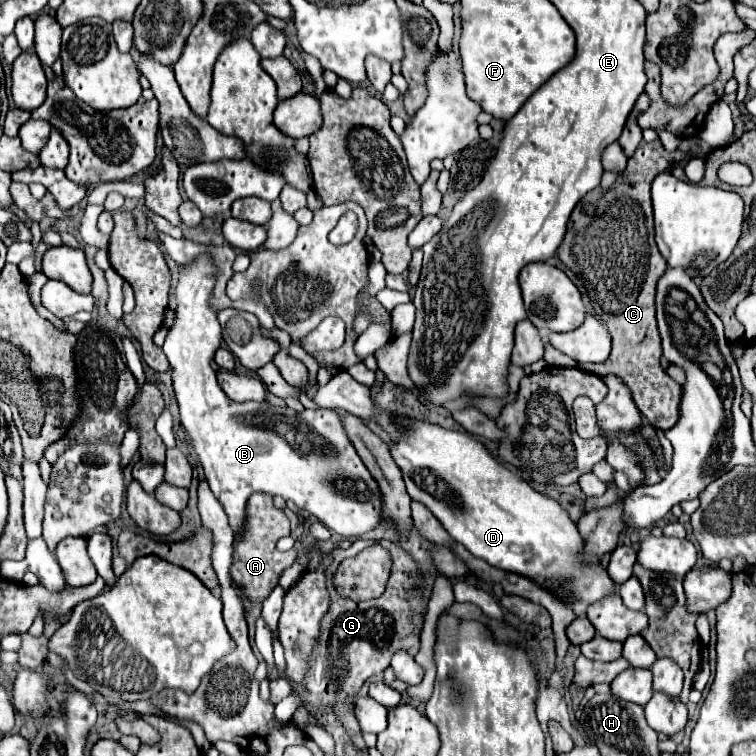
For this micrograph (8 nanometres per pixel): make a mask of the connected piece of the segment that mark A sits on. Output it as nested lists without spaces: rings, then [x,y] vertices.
[[[255,492],[247,504],[247,532],[239,540],[235,540],[235,552],[233,552],[235,556],[233,556],[233,568],[231,568],[231,576],[235,584],[241,586],[251,600],[263,602],[271,594],[271,590],[277,586],[283,570],[287,570],[295,562],[297,558],[295,548],[287,552],[277,550],[279,538],[289,536],[289,532],[291,532],[289,518],[281,508],[275,508],[273,496]]]

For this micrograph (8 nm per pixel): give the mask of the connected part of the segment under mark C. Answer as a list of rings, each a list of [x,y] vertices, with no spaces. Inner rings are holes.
[[[661,140],[641,142],[611,190],[595,188],[579,200],[569,218],[567,234],[557,248],[561,262],[585,284],[591,308],[613,336],[613,350],[605,362],[579,363],[578,368],[599,376],[613,374],[621,378],[621,382],[631,390],[639,412],[661,430],[669,430],[679,420],[683,388],[669,378],[659,364],[661,338],[655,320],[655,284],[667,270],[667,262],[653,240],[651,182],[657,174],[667,172],[673,162],[687,158],[689,156],[679,150],[667,152]]]

